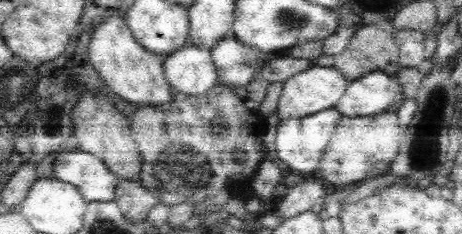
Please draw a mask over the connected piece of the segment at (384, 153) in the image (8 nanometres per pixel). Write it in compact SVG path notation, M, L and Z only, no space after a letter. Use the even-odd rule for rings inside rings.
M385 111L371 117L343 117L321 159L317 176L329 184L359 184L366 178L388 173L403 140L397 113Z

